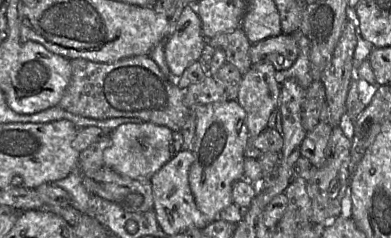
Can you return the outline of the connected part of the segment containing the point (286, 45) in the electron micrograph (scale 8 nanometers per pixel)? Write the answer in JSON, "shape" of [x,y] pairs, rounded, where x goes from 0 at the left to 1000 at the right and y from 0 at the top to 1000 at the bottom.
{"shape":[[[719,139],[642,189],[637,231],[645,269],[691,261],[706,298],[747,277],[765,231],[752,143]]]}

